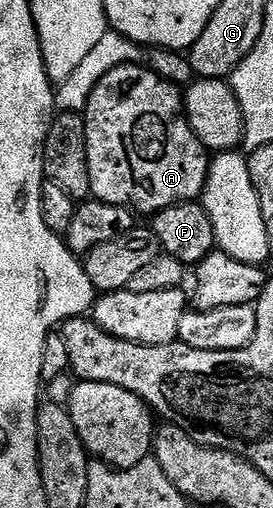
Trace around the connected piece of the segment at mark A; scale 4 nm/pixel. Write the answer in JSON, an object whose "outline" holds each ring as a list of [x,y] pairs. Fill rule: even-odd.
{"outline":[[[141,63],[119,65],[119,69],[111,69],[111,73],[95,85],[95,93],[91,93],[83,114],[91,195],[96,202],[132,208],[137,213],[156,213],[176,203],[200,200],[209,176],[211,155],[187,121],[180,86],[169,83]]]}

